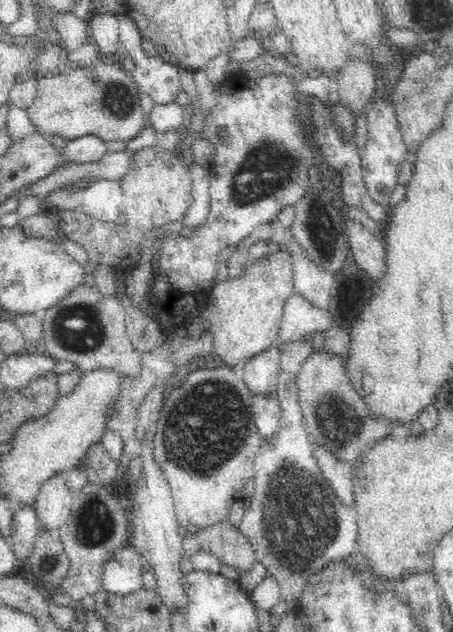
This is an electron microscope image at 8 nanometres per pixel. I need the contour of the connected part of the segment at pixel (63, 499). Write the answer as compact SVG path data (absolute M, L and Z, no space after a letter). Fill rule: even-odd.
M67 470L52 476L43 483L36 501L32 504L42 529L58 531L71 515L73 492L66 487Z

